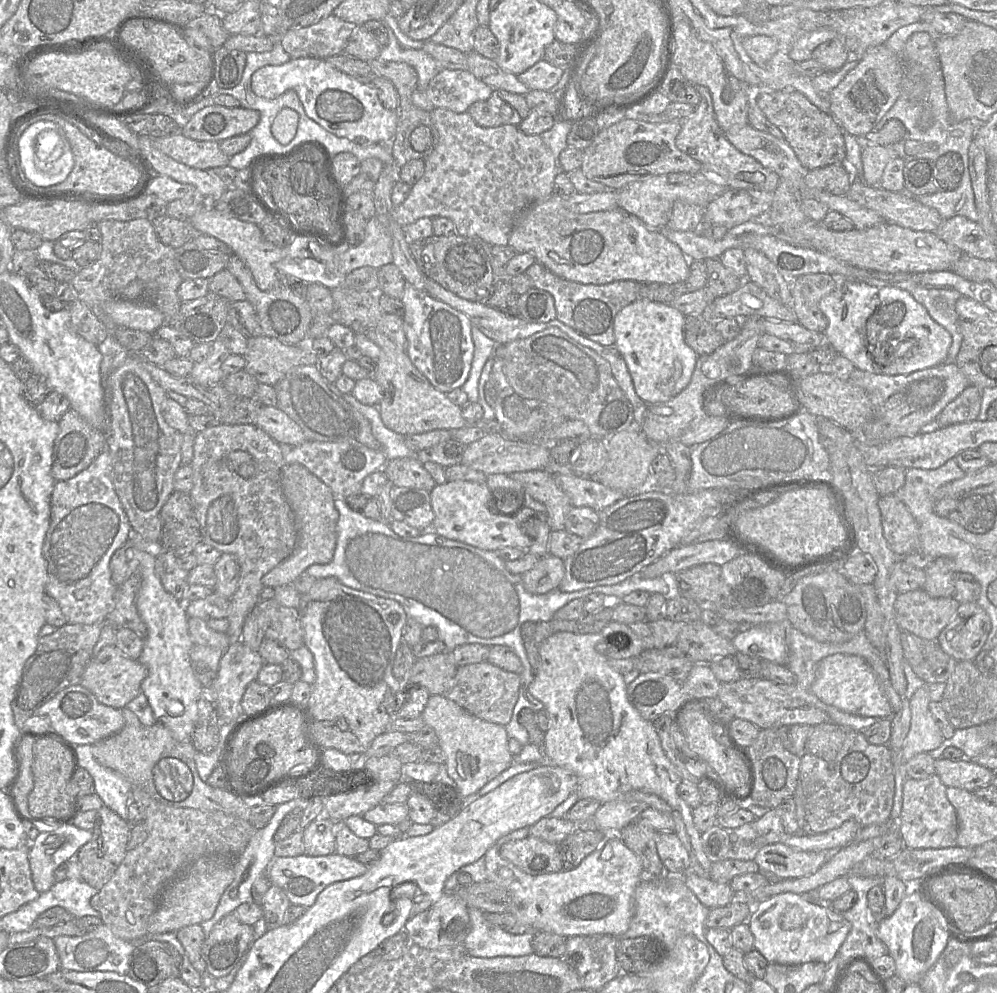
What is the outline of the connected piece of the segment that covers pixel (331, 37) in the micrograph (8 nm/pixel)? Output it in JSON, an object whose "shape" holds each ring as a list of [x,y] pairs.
{"shape":[[[329,15],[318,23],[288,31],[281,45],[291,58],[326,59],[344,53],[349,37],[358,25]]]}

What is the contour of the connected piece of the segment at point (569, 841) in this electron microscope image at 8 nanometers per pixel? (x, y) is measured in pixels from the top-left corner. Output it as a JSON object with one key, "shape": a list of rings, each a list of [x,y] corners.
{"shape":[[[599,830],[576,831],[558,844],[563,870],[575,869],[606,839]]]}

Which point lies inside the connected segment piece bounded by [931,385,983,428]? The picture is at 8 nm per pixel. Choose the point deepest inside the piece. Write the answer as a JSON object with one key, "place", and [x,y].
{"place":[964,408]}

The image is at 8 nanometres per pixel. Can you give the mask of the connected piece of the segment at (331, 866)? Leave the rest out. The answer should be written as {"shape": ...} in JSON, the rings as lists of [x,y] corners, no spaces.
{"shape":[[[337,853],[325,856],[308,856],[302,854],[294,857],[274,858],[267,870],[267,878],[270,884],[280,887],[293,905],[310,908],[318,895],[329,885],[360,877],[368,868],[355,859]]]}

